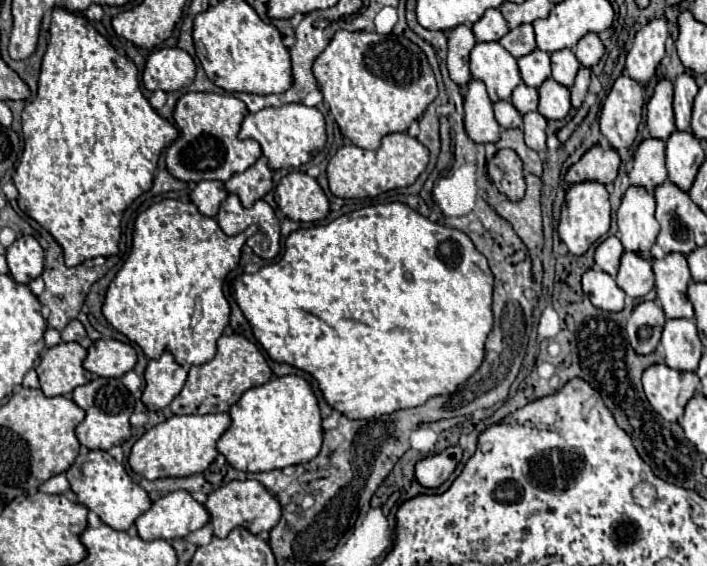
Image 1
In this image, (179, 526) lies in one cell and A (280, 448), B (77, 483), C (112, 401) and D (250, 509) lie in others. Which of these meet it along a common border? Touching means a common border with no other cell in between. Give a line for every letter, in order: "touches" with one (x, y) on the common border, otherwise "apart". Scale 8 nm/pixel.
A: apart
B: touches (140, 514)
C: apart
D: touches (208, 512)

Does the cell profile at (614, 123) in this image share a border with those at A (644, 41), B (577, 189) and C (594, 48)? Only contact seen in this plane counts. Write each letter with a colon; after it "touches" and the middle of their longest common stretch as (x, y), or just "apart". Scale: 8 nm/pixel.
A: touches (633, 79)
B: apart
C: apart

